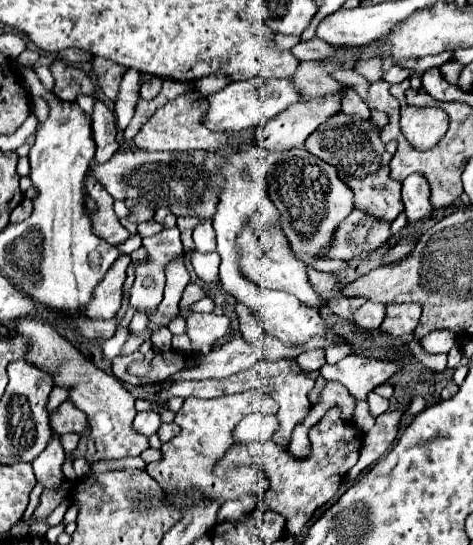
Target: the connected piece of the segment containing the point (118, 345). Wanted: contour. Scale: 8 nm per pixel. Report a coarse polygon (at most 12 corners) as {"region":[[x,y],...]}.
{"region":[[128,306],[118,331],[102,344],[104,355],[118,355],[129,337],[134,309]]}

